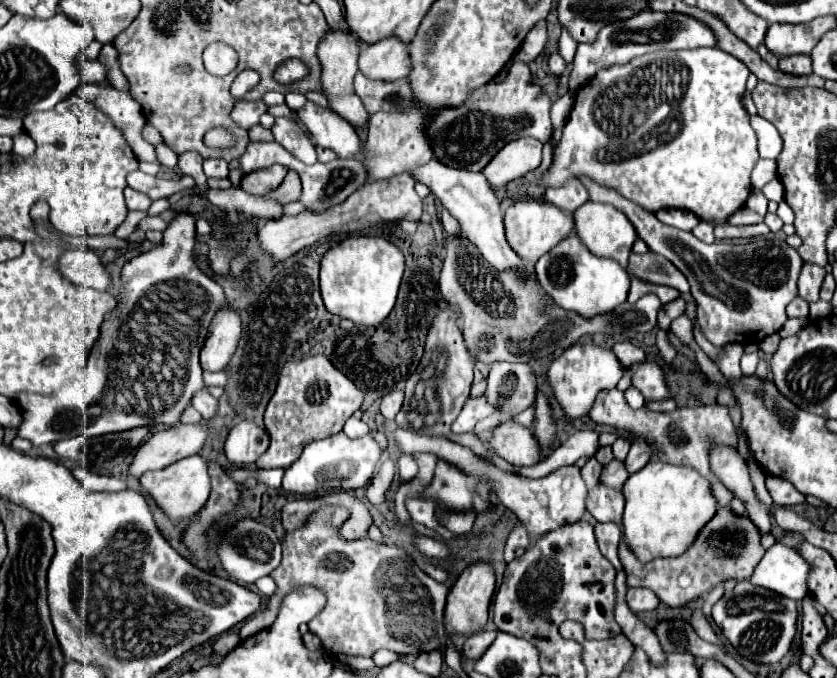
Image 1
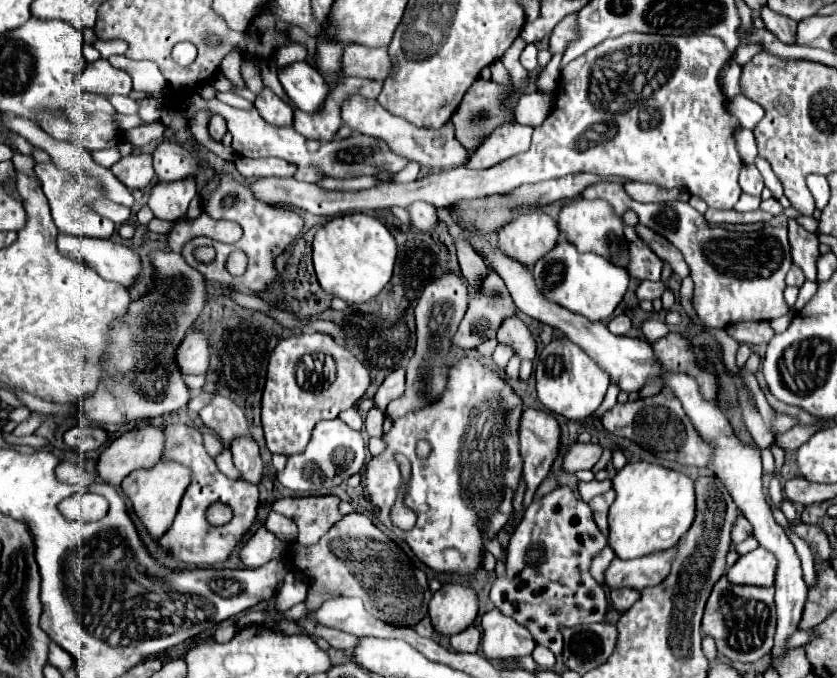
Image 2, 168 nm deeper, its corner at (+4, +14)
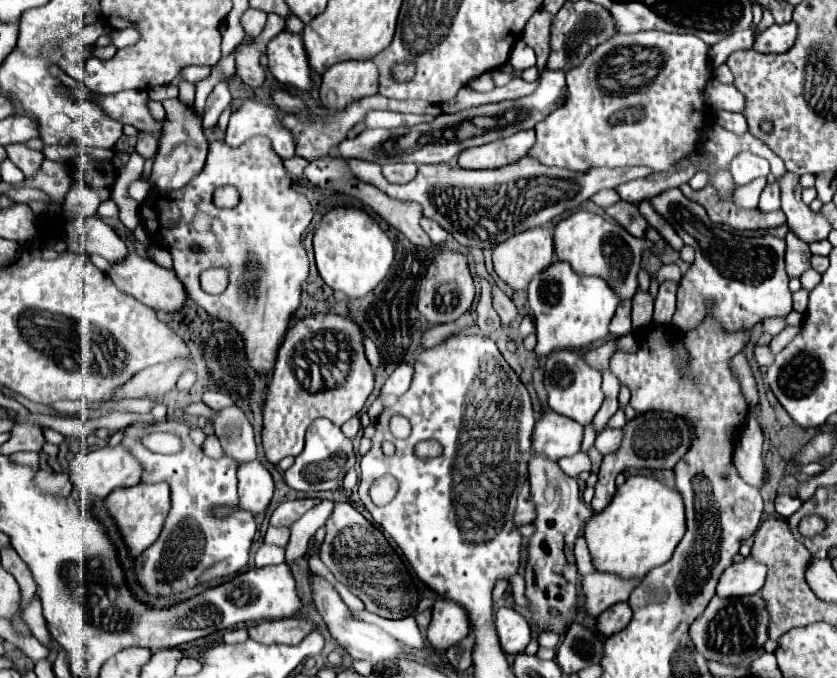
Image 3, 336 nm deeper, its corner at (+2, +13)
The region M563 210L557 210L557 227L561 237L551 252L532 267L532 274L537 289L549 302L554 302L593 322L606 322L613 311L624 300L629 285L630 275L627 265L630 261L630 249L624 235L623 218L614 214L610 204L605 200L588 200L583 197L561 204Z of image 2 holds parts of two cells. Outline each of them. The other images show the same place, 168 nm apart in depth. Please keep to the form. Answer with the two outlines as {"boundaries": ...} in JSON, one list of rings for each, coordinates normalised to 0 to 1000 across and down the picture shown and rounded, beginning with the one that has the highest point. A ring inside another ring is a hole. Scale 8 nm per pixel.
{"boundaries":[[[[697,291],[670,301],[673,310],[665,310],[665,335],[670,348],[687,363],[693,375],[714,375],[724,383],[729,383],[734,392],[749,397],[753,385],[753,367],[746,347],[744,322],[734,316],[729,301],[723,295],[703,295]]],[[[671,348],[663,366],[636,394],[636,404],[642,426],[650,434],[651,441],[708,475],[724,475],[730,468],[746,442],[753,412],[749,397],[734,392],[729,383],[714,375],[693,375]]]]}

